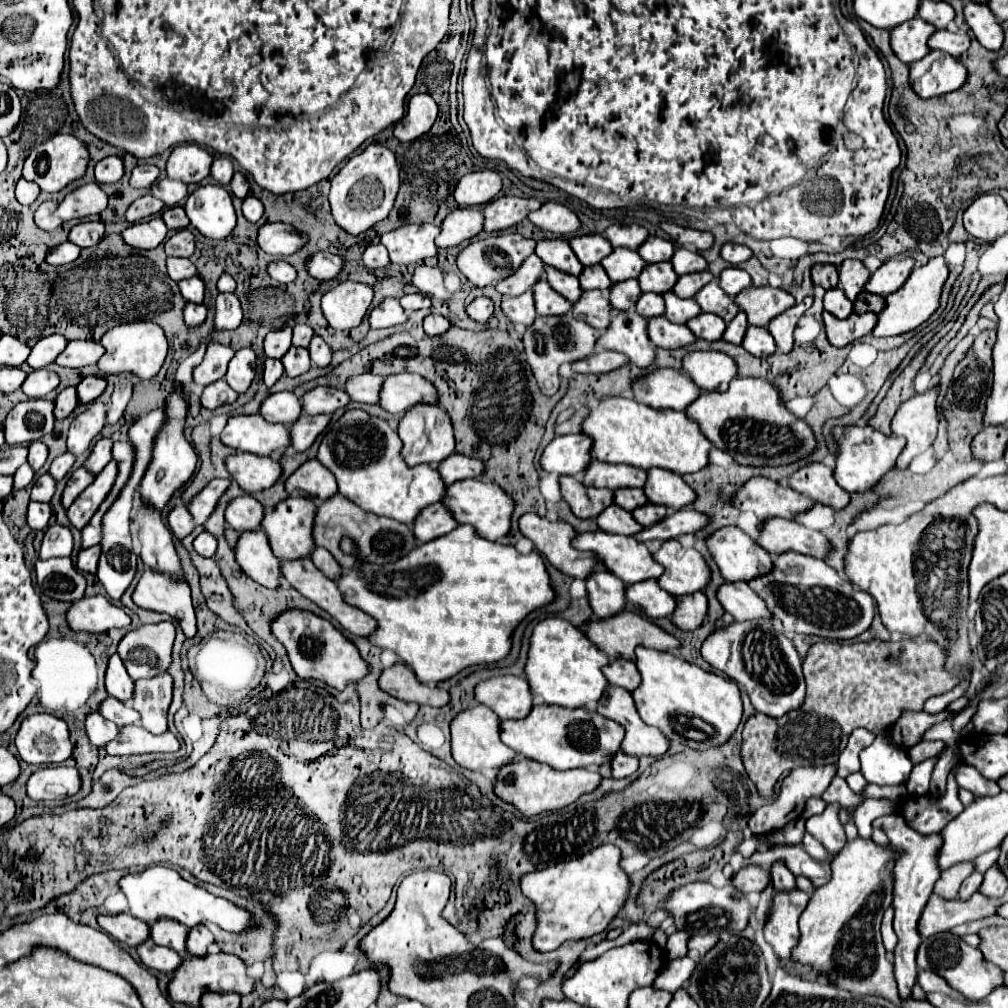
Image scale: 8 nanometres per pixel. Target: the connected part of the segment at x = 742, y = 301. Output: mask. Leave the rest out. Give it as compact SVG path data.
M763 286L763 288L747 288L737 298L735 304L747 314L751 326L767 326L775 316L783 314L795 304L795 298L785 290Z

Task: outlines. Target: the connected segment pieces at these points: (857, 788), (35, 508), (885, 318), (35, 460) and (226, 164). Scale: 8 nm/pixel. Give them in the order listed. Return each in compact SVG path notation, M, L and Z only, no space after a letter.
M855 772L855 774L851 774L849 778L847 778L847 784L849 784L849 788L853 790L853 792L863 792L865 790L865 786L867 786L867 780L863 778L863 774L861 772Z
M31 502L31 504L29 504L27 524L29 524L33 530L43 530L43 528L47 528L49 518L51 518L51 506L49 506L49 504L41 504L41 502Z
M931 258L925 266L915 266L911 276L903 284L903 288L899 288L897 292L893 292L885 298L887 306L879 314L879 322L873 330L873 336L887 338L887 336L907 334L907 332L915 330L917 326L921 326L923 322L927 322L939 308L941 290L943 290L943 284L947 282L947 278L949 278L949 268L943 258Z
M39 440L29 446L29 464L33 466L35 472L43 468L43 464L47 460L47 454L49 454L49 448L43 442L39 442Z
M225 156L215 158L215 162L213 162L213 166L211 166L211 176L213 176L219 184L227 186L227 184L231 182L233 174L235 174L235 168L233 168L233 162L231 162L229 158L225 158Z

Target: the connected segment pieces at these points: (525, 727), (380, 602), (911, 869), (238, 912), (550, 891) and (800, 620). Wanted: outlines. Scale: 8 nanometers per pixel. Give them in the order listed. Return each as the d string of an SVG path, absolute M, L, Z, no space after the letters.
M535 706L531 714L523 720L503 720L501 740L525 758L545 762L555 770L571 770L585 766L601 766L613 760L613 754L621 750L621 740L625 730L609 718L589 708L567 710L561 706Z
M461 524L453 532L417 546L395 564L363 564L359 570L343 568L337 586L343 592L345 602L379 622L379 628L369 640L379 648L389 648L399 654L423 684L449 680L469 666L505 660L513 646L511 638L515 628L529 612L555 600L551 576L539 552L519 554L511 544L505 546L481 538L469 524Z
M881 816L873 822L873 826L883 826L887 830L889 842L895 850L901 850L901 856L895 864L895 898L893 898L893 908L895 908L895 932L899 936L899 944L895 948L895 982L899 988L899 996L901 1000L911 998L911 990L917 982L917 964L915 964L915 956L917 956L917 948L921 944L919 932L917 932L917 922L921 916L921 910L925 908L933 886L941 874L939 866L937 866L937 846L941 846L941 834L919 834L917 830L913 830L911 826L907 826L901 816Z
M151 866L141 874L125 876L121 880L121 890L129 900L129 912L147 924L153 924L161 918L169 918L169 920L177 920L189 928L199 926L199 924L213 924L213 926L219 926L225 932L233 932L233 934L241 934L245 930L249 930L251 926L255 926L253 914L249 910L245 910L225 898L213 896L205 888L201 888L193 882L187 882L185 878L181 878L175 870L171 870L167 866Z
M603 844L585 856L561 862L545 870L525 874L521 878L523 894L537 906L537 930L533 946L539 952L557 950L563 942L585 940L603 932L609 922L619 916L629 896L629 874L621 868L621 850L613 844Z
M795 552L781 554L771 574L755 578L749 586L767 602L785 632L811 634L825 640L853 640L863 634L875 616L875 600L843 580L825 560Z

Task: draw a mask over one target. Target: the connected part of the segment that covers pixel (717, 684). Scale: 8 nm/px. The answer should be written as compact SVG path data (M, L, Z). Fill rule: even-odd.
M643 646L637 648L637 668L643 678L641 686L633 692L637 710L643 722L659 728L671 742L685 742L685 746L693 750L709 750L709 748L725 744L737 730L743 718L743 702L741 702L739 688L733 680L705 672L699 666L689 664L687 660L681 660L671 652L657 652L657 650L649 650Z

